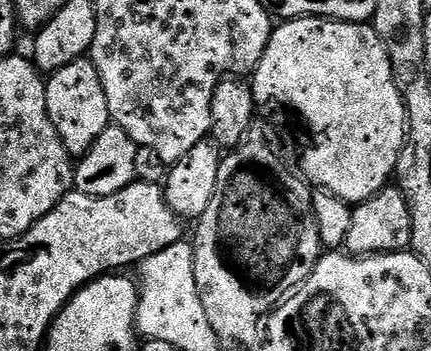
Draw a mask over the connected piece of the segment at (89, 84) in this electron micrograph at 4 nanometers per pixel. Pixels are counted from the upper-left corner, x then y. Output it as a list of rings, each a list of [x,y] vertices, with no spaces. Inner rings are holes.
[[[89,58],[70,62],[68,66],[49,73],[46,105],[48,118],[52,126],[56,126],[56,134],[62,139],[71,158],[81,158],[92,142],[96,142],[96,138],[100,138],[100,134],[104,134],[104,130],[112,124],[104,82],[100,82],[100,74],[96,74],[96,66]]]

